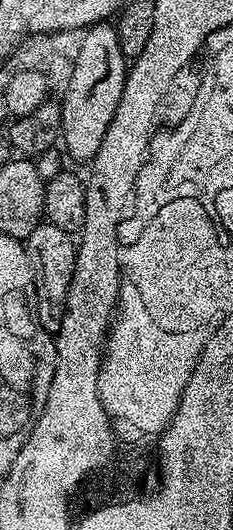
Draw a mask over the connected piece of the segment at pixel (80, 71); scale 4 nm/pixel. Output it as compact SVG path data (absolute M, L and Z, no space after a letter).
M113 23L92 24L81 33L80 54L72 66L72 74L66 87L61 89L62 105L61 143L67 157L89 162L94 159L100 142L104 142L104 133L116 114L120 94L124 94L124 82L128 71L128 58L120 50L120 38Z

